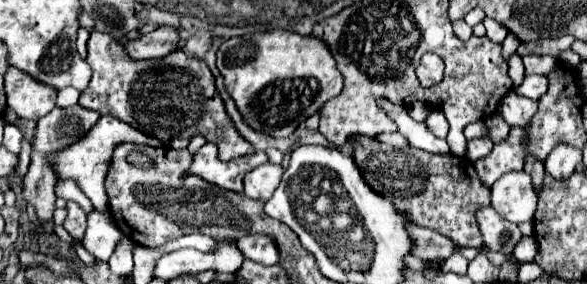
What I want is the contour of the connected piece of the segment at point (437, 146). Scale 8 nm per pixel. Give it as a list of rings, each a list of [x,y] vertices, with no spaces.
[[[381,102],[385,112],[397,122],[399,132],[409,140],[409,146],[427,150],[431,154],[445,154],[445,140],[439,140],[429,132],[429,128],[423,122],[415,122],[409,118],[407,110],[403,106],[391,104],[391,102]]]

